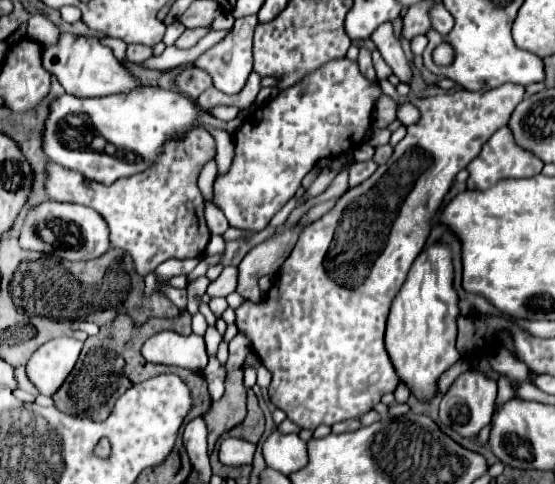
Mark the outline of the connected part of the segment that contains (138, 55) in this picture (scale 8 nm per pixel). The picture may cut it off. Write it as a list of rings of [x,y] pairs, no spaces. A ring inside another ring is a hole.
[[[130,44],[127,46],[126,56],[131,62],[141,63],[152,56],[152,48],[143,47],[140,44]]]

